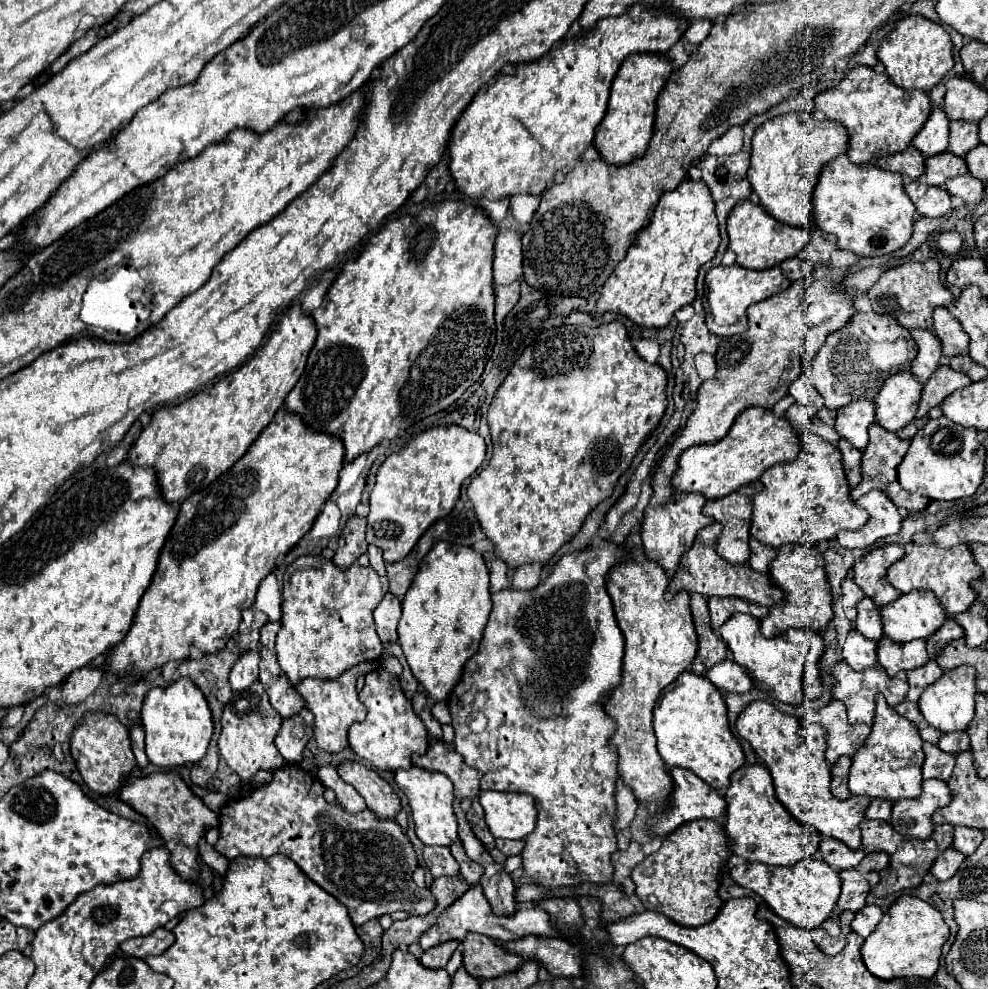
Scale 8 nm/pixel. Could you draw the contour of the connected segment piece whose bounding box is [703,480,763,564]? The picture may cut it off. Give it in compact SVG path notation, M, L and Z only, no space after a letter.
M759 480L739 488L737 492L707 500L703 514L721 522L723 534L717 540L717 552L731 564L747 564L749 560L749 530L753 516L753 496L763 490Z

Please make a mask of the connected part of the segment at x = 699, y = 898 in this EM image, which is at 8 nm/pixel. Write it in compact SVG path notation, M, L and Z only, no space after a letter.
M695 820L663 838L661 848L639 862L631 878L645 910L661 912L679 926L703 926L715 918L723 900L717 894L723 862L731 856L725 828L715 820Z

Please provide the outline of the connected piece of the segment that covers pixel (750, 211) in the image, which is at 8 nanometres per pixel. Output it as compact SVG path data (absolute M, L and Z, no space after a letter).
M751 200L737 202L727 220L727 234L729 248L737 254L737 264L749 270L767 270L779 266L783 260L797 256L809 240L809 230L787 226L775 220L763 206L757 206Z

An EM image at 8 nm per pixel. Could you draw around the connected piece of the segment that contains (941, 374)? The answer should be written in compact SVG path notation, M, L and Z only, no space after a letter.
M939 366L935 376L931 376L927 384L923 386L917 416L923 418L933 406L939 406L947 394L953 394L955 390L969 386L969 384L971 384L971 378L965 372L957 372L949 366Z

